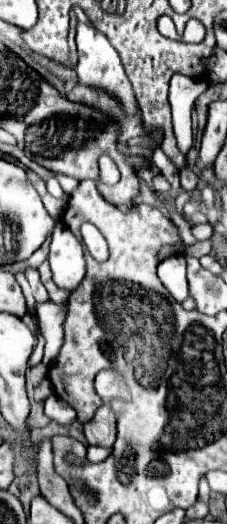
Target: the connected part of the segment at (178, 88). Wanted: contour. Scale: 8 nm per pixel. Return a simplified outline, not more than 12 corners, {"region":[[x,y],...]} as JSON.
{"region":[[173,75],[169,105],[179,151],[193,147],[193,105],[207,81]]}

